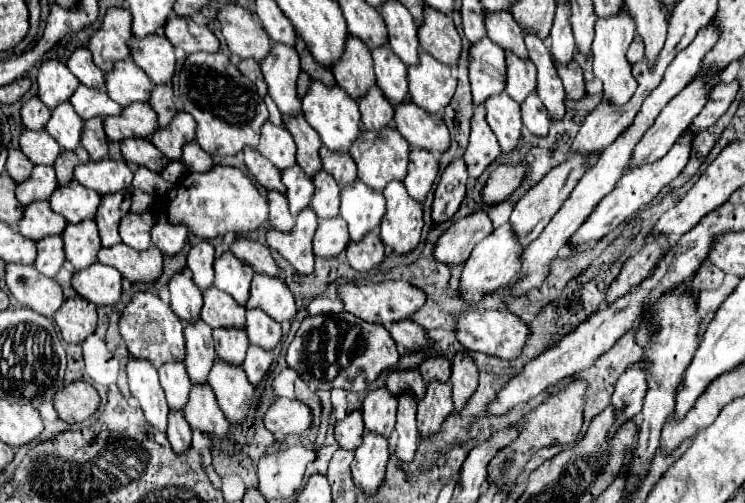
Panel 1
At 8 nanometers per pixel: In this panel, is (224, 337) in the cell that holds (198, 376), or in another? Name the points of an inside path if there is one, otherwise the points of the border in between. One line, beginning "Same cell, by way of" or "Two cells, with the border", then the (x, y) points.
Two cells, with the border (212, 329), (212, 337), (214, 340), (216, 356)

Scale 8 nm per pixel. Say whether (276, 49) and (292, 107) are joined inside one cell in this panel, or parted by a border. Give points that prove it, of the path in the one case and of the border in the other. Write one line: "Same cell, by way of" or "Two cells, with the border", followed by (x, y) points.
Same cell, by way of (282, 63), (279, 98)

